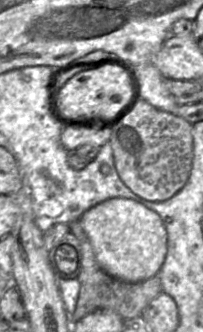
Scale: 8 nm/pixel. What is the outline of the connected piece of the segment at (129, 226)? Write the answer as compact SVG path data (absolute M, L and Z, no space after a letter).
M127 198L107 199L80 218L101 268L110 276L137 283L157 275L167 253L167 232L160 216L143 204Z

